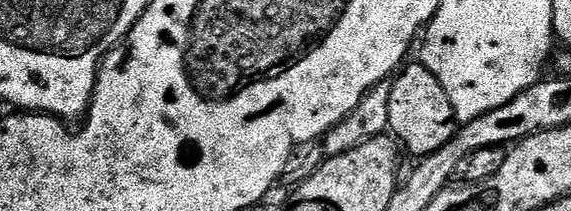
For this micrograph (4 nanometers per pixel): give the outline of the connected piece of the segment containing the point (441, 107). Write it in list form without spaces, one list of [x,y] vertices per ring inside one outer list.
[[[412,62],[391,80],[388,126],[399,146],[409,156],[423,157],[442,149],[442,145],[452,140],[458,127],[450,97],[446,97],[446,89],[442,89],[438,77],[434,77],[434,73],[430,73],[430,69],[426,69],[423,63]]]

